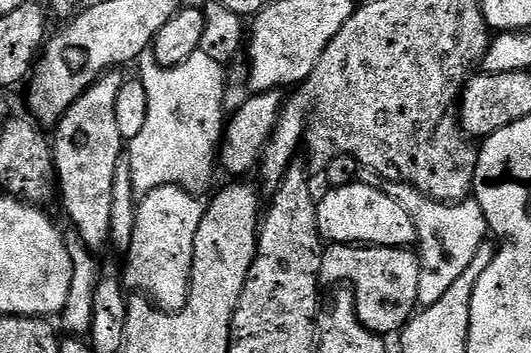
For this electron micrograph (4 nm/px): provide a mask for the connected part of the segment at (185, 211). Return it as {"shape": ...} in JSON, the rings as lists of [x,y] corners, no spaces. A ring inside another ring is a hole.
{"shape":[[[160,187],[137,204],[135,233],[127,245],[129,264],[123,279],[162,311],[181,311],[189,299],[195,233],[199,233],[202,214],[202,200],[196,195],[188,195],[182,187]]]}

